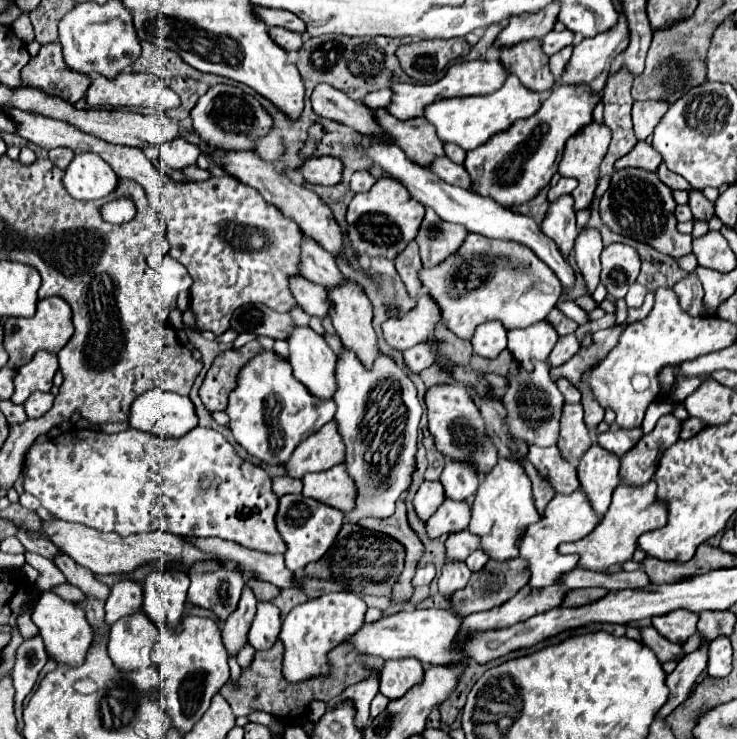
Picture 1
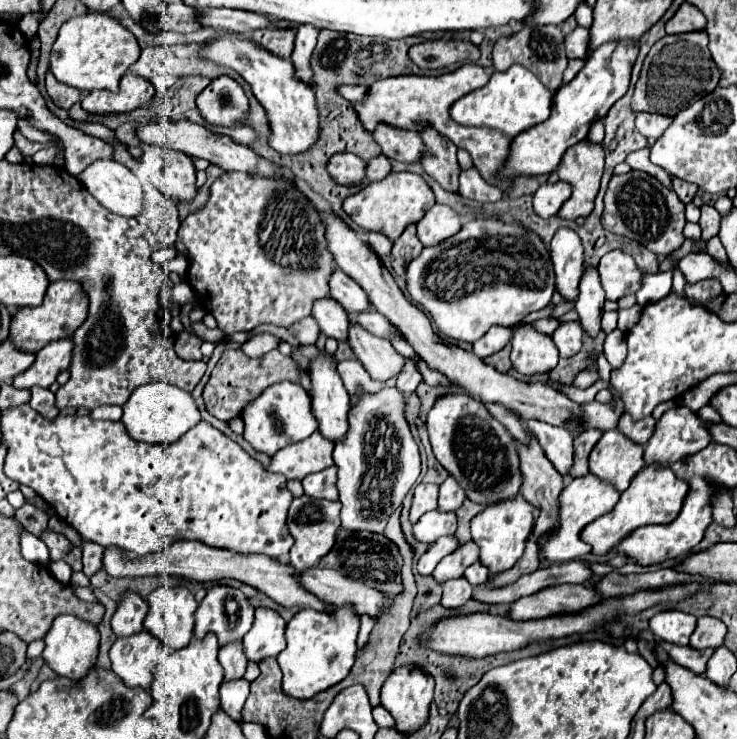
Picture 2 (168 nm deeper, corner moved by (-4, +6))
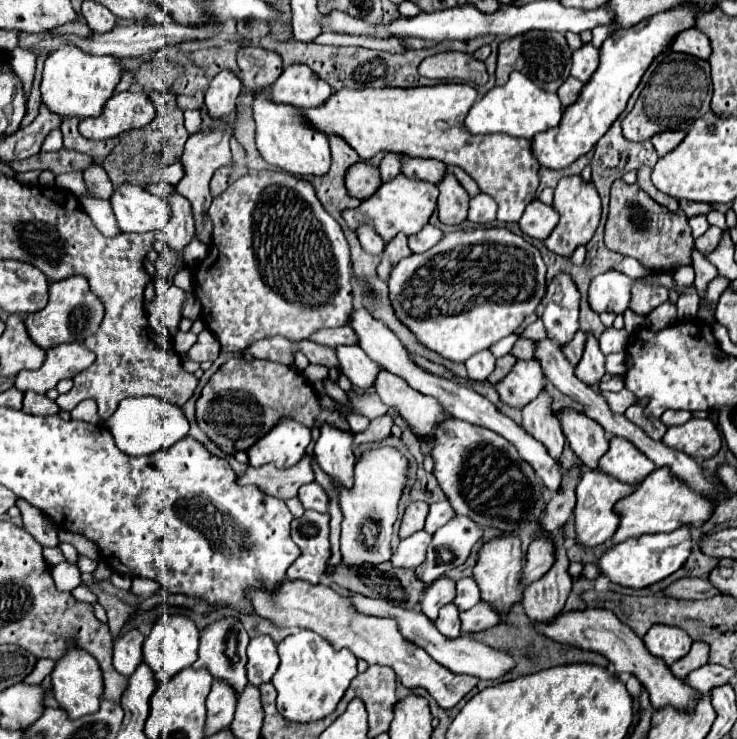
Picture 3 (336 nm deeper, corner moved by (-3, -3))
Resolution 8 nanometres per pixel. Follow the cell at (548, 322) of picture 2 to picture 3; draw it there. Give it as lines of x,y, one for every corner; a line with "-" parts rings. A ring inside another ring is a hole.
518,339
518,343
512,349
512,355
518,359
532,359
536,353
536,341
534,339

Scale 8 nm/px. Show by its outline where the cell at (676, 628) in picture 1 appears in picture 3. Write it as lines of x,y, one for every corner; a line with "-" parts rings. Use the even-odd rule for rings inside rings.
656,623
644,635
644,643
652,655
662,657
668,665
672,665
674,661
678,661
680,657
684,657
690,651
692,639
680,627

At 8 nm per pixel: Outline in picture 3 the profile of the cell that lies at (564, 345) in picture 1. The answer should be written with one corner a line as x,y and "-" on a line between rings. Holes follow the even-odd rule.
576,331
576,335
574,335
574,339
570,341
570,343
566,343
566,345
562,345
562,353
564,353
564,357
576,367
578,365
578,361
580,361
580,357
582,357
582,351
584,351
584,331

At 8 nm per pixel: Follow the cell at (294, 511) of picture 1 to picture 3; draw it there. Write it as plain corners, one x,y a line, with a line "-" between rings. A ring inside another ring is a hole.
304,511
302,517
292,519
292,539
300,547
300,557
288,569
288,579
304,579
318,583
330,559
328,543
328,513

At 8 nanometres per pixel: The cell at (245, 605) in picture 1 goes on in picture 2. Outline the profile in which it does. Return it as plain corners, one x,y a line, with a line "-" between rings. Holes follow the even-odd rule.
235,642
235,644
229,644
229,646
221,648
219,650
219,662
223,666
223,676
225,676
223,682
243,678
245,668
247,668
247,658
241,650
241,642

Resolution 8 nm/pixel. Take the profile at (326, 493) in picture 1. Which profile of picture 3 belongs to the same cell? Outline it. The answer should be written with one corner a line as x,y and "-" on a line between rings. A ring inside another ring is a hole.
318,483
302,485
300,491
298,491
298,499
302,501
302,505
306,509
314,509
314,511
320,511
320,513
328,511
328,495

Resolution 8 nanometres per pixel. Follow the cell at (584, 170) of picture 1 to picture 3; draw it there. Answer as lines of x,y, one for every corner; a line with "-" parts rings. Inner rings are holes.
580,175
562,177
554,191
554,209
560,213
560,221
548,235
546,247
558,255
572,255
578,245
586,245
600,221
600,195
592,181
584,181

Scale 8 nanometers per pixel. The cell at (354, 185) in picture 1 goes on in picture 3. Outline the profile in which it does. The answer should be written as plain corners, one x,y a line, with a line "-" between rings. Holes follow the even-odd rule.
386,153
384,159
382,159
382,163
378,165
378,169
380,169
382,183
386,183
388,179
394,179
400,173
400,159
398,159
398,155

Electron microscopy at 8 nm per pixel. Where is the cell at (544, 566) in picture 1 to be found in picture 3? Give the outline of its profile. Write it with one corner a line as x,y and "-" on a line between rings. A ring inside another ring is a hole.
586,469
586,473
582,475
582,479
576,487
576,507
574,507
576,543
586,549
594,549
594,547
602,545
606,539
610,539
618,527
618,517
614,515
612,507
616,501
620,501
622,497
626,497
630,493
632,493
630,485
624,485
618,479
610,479
610,477
602,475
600,471

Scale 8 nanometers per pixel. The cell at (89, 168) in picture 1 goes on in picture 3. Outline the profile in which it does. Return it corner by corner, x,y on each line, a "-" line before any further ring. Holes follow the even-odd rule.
132,183
118,185
110,197
110,205
118,229
128,233
162,231
166,219
170,219
170,207
162,197

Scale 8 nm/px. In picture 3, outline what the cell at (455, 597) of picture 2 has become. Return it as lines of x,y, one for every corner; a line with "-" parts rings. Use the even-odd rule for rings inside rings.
446,603
442,609
440,609
440,615
436,619
436,627
442,635
454,639
460,635
460,611
458,611
458,605
456,603

